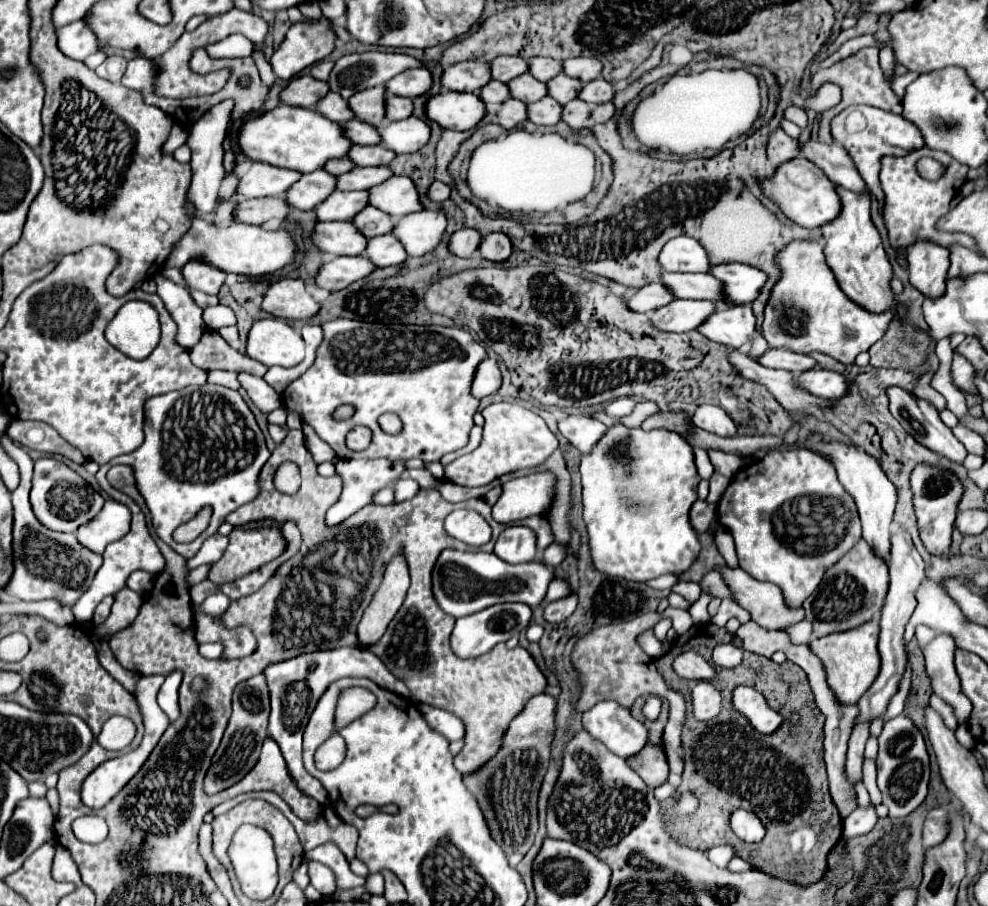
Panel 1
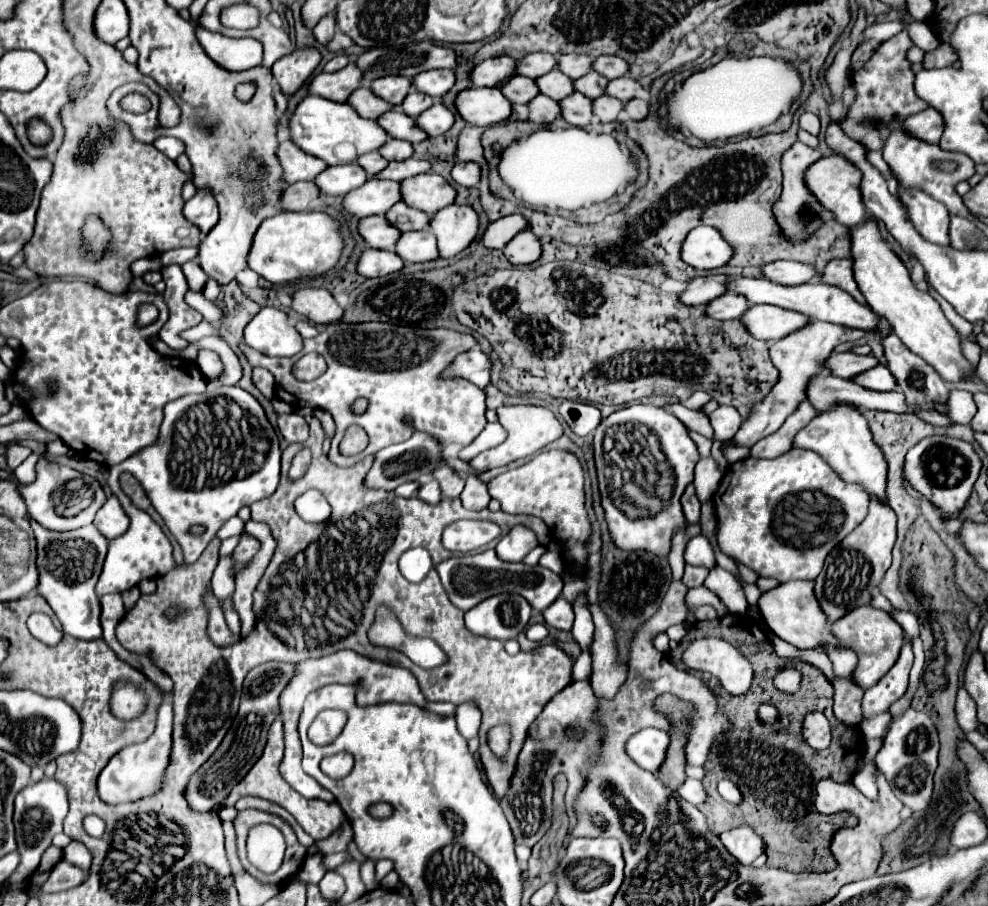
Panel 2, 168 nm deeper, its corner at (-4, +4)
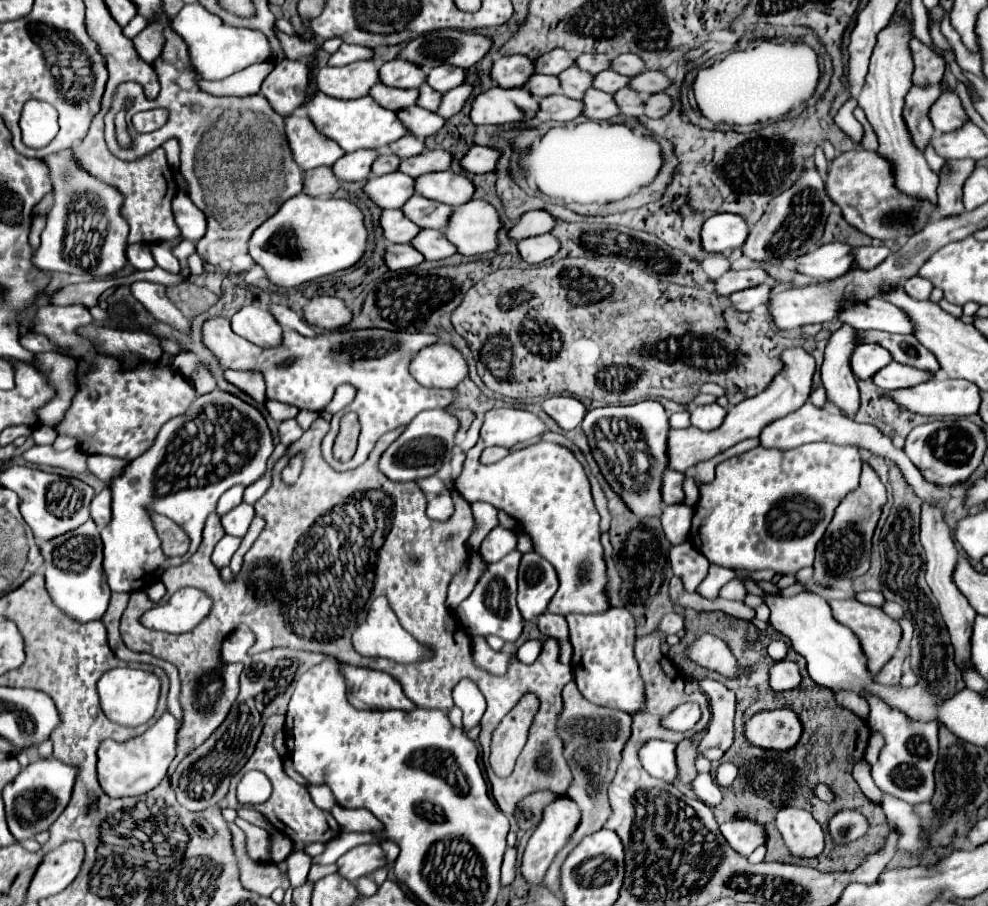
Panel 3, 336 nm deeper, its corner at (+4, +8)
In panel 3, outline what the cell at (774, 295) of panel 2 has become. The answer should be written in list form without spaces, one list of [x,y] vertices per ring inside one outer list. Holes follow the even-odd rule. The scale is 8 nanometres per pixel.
[[[872,297],[862,303],[846,303],[836,319],[862,331],[878,329],[888,333],[912,333],[908,315],[894,305],[888,305],[888,301],[882,301],[882,297]]]

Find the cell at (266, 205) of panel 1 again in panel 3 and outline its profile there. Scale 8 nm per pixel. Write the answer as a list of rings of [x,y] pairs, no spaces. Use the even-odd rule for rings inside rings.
[[[320,167],[304,173],[304,189],[302,193],[310,197],[332,197],[332,193],[338,189],[338,179],[330,171],[330,167]]]

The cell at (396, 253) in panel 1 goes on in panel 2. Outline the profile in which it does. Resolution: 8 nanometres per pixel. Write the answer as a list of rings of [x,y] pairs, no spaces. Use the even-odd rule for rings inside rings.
[[[428,229],[402,233],[400,241],[396,243],[396,253],[408,263],[422,263],[422,261],[440,259],[436,237]]]

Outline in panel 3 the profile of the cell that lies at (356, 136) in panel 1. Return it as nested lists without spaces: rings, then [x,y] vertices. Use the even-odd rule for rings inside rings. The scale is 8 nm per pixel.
[[[420,107],[400,109],[398,111],[398,119],[406,127],[406,131],[412,133],[412,135],[416,135],[416,137],[434,135],[444,125],[444,119],[442,117],[436,117],[436,113],[426,111],[426,109],[420,109]]]

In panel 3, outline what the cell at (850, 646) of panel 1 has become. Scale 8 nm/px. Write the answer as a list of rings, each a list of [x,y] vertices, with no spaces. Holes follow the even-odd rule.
[[[830,601],[832,607],[832,615],[838,623],[846,625],[858,639],[862,645],[862,651],[866,655],[866,667],[872,675],[876,675],[896,653],[900,637],[902,637],[902,629],[900,625],[890,619],[880,607],[872,607],[872,605],[864,605],[860,601]]]

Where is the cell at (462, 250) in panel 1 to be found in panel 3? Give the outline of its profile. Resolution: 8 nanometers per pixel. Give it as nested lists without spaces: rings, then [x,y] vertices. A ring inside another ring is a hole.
[[[528,211],[520,217],[520,221],[508,231],[508,237],[510,239],[526,239],[526,237],[532,237],[532,235],[542,235],[542,233],[548,233],[552,227],[554,227],[556,219],[550,217],[548,213],[544,211]]]

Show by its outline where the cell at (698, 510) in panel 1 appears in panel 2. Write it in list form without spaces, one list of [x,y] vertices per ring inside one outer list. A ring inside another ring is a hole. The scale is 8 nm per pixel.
[[[690,483],[686,489],[684,489],[684,495],[682,495],[682,511],[684,511],[684,517],[688,523],[698,523],[700,521],[700,501],[694,493],[694,485]]]

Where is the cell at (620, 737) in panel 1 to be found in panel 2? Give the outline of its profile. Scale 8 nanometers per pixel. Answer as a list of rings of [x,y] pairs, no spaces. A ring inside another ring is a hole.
[[[642,729],[632,735],[626,743],[626,753],[646,771],[658,773],[664,763],[664,753],[668,749],[668,733],[660,729]]]

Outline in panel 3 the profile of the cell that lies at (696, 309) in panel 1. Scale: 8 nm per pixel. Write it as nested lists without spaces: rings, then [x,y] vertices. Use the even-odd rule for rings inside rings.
[[[764,283],[764,285],[756,285],[756,287],[736,291],[728,299],[736,311],[752,311],[758,305],[768,303],[768,297],[770,297],[770,285]]]

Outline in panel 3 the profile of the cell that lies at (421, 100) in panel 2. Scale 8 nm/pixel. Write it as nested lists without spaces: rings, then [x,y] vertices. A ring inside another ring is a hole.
[[[420,85],[418,87],[418,99],[416,99],[416,105],[420,105],[422,109],[428,109],[428,111],[434,111],[436,105],[440,105],[440,97],[442,93],[434,91],[430,85]]]

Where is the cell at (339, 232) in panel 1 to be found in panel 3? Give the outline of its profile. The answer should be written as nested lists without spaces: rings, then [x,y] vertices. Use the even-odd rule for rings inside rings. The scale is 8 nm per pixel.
[[[384,209],[380,213],[380,227],[384,239],[390,243],[408,243],[420,231],[420,227],[408,221],[400,209]]]

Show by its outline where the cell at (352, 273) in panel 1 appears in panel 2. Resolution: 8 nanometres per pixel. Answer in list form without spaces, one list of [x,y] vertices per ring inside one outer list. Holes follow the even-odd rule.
[[[368,249],[360,257],[358,273],[364,277],[382,277],[396,273],[404,267],[404,261],[398,257],[396,251],[382,251],[382,249]]]

